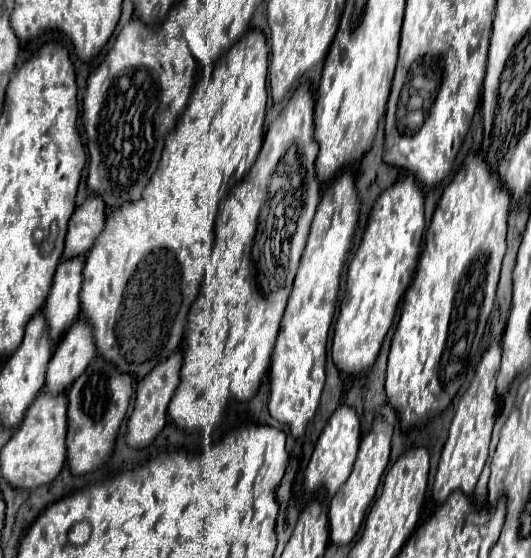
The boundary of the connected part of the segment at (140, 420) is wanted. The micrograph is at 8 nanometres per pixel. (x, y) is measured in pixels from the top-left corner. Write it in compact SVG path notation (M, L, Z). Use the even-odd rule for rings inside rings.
M176 351L168 359L164 359L160 365L156 365L144 379L138 381L134 411L128 419L128 433L126 433L126 441L130 447L150 445L156 439L156 435L162 431L162 427L166 425L168 403L170 403L170 397L172 397L178 381L180 381L180 365L182 365L182 353Z

